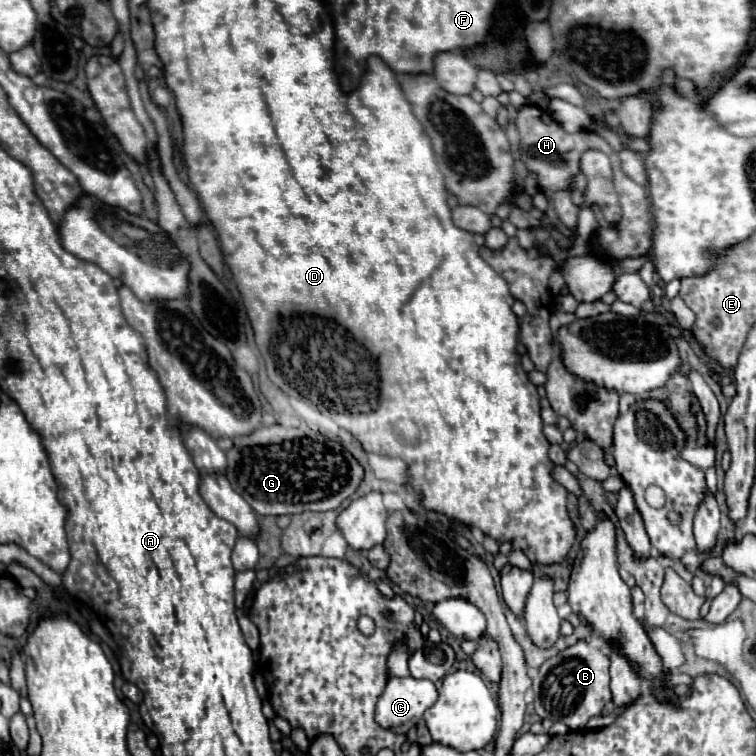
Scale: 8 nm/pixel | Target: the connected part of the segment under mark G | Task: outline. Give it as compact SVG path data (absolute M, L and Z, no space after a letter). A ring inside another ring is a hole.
M280 424L262 426L248 436L234 438L234 448L226 456L228 482L262 516L334 510L354 494L364 478L362 466L342 444L312 430L284 428Z

